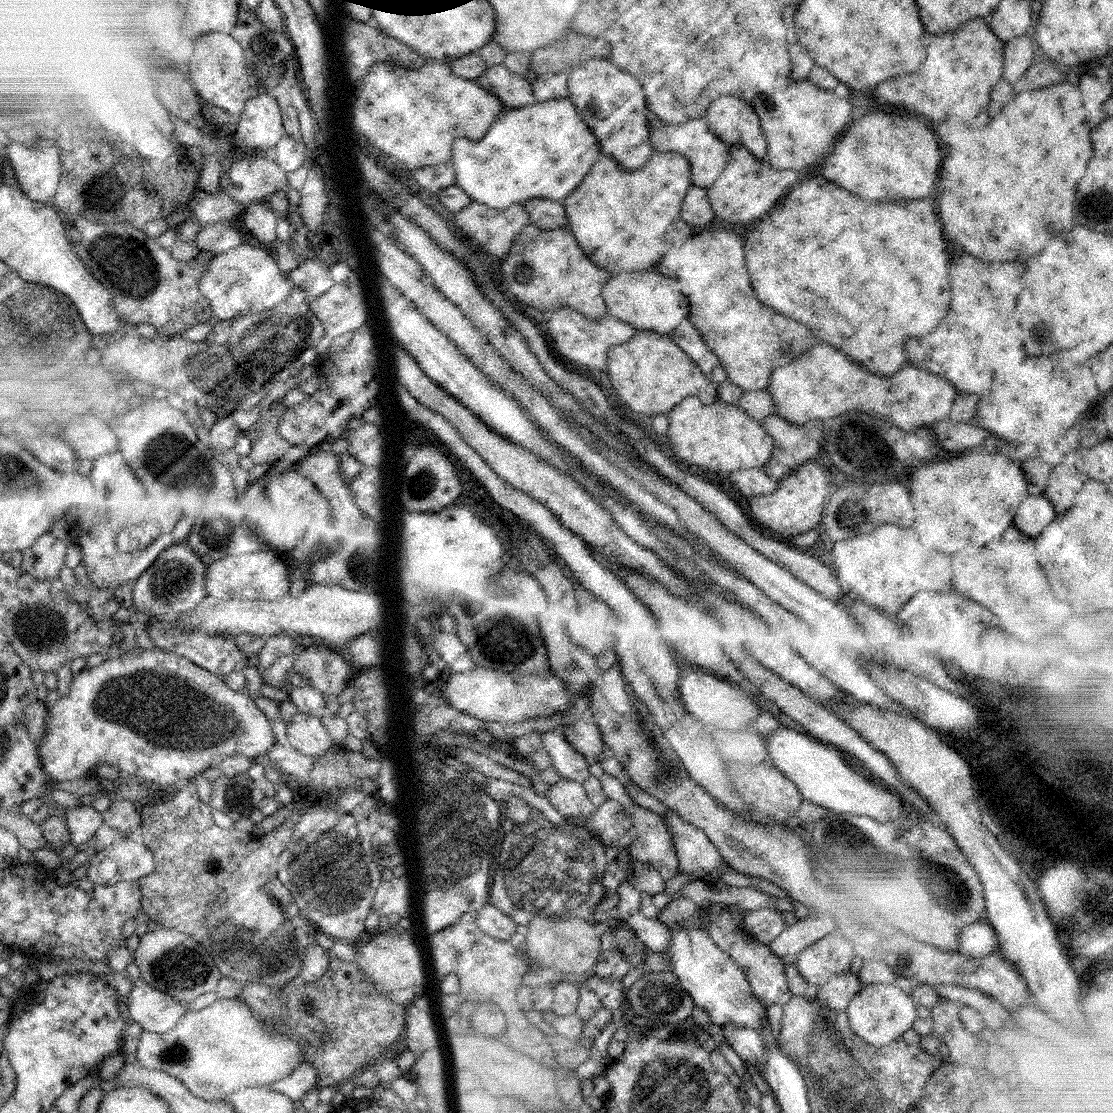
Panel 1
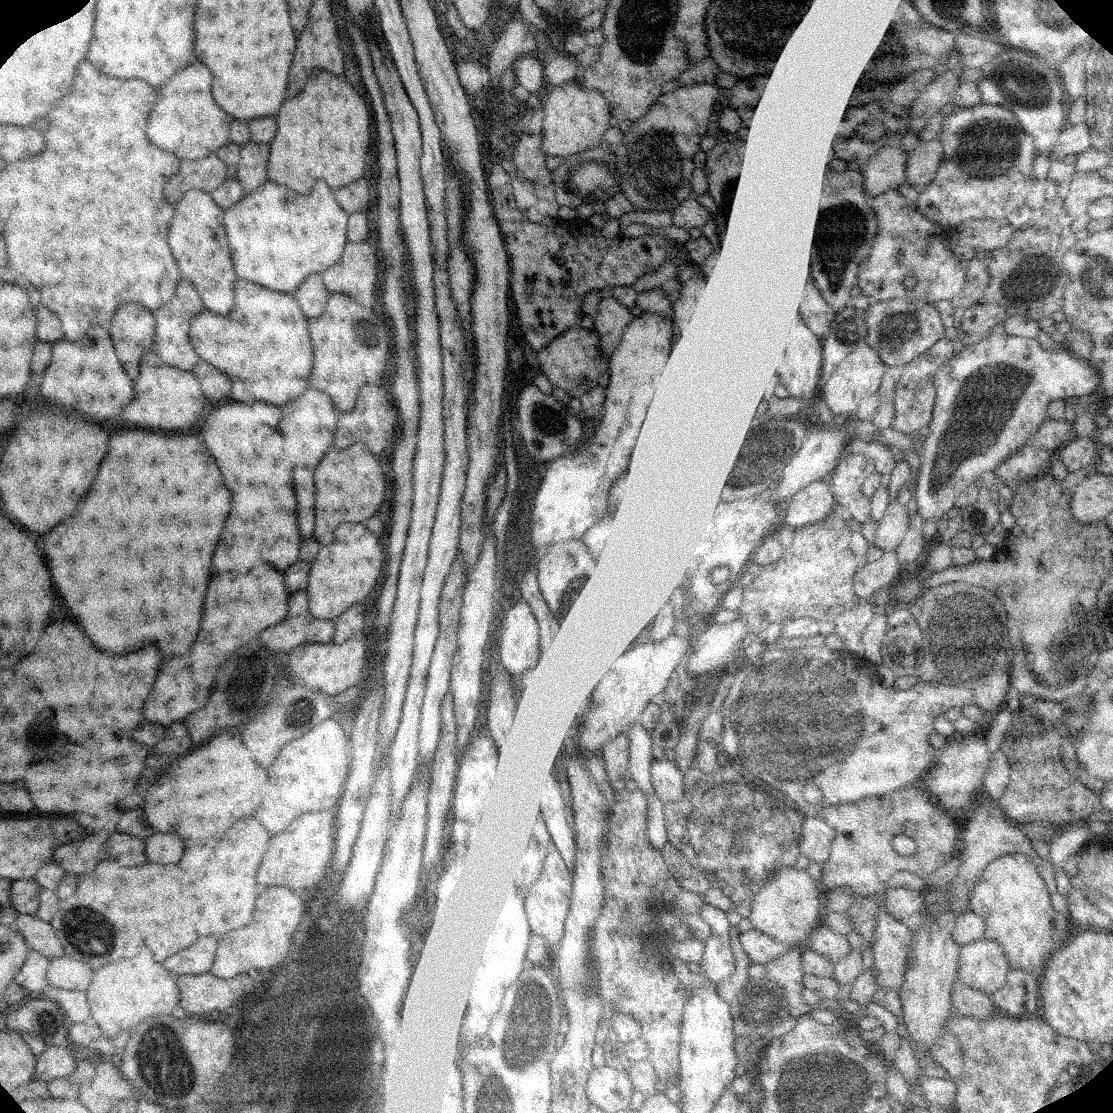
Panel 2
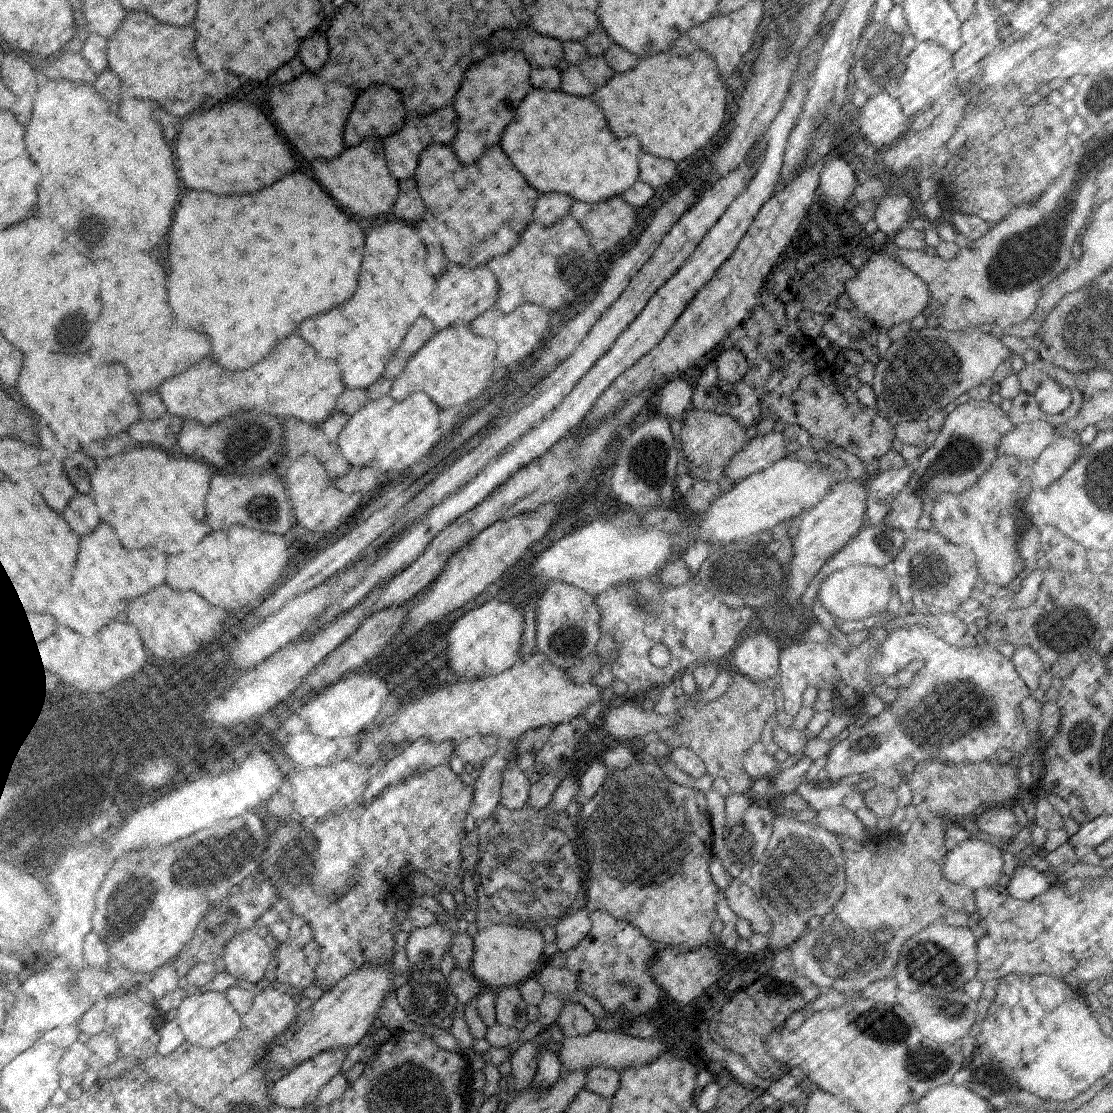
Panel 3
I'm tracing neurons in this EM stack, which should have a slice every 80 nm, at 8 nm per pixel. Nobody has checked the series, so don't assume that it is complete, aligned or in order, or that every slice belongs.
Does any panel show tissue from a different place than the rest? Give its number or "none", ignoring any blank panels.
none

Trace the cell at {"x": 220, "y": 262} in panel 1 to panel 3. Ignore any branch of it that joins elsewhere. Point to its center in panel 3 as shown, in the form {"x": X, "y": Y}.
{"x": 885, "y": 292}

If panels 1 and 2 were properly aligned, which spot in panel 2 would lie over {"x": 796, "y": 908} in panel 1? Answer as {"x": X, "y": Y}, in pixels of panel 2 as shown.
{"x": 606, "y": 1025}

